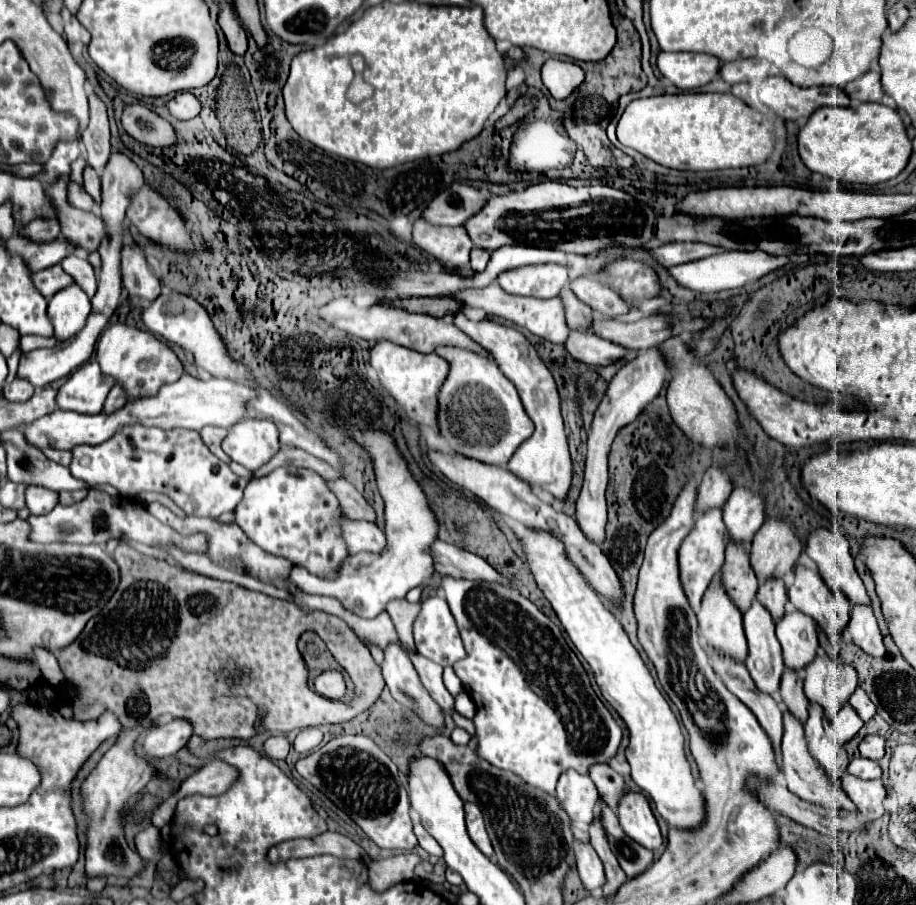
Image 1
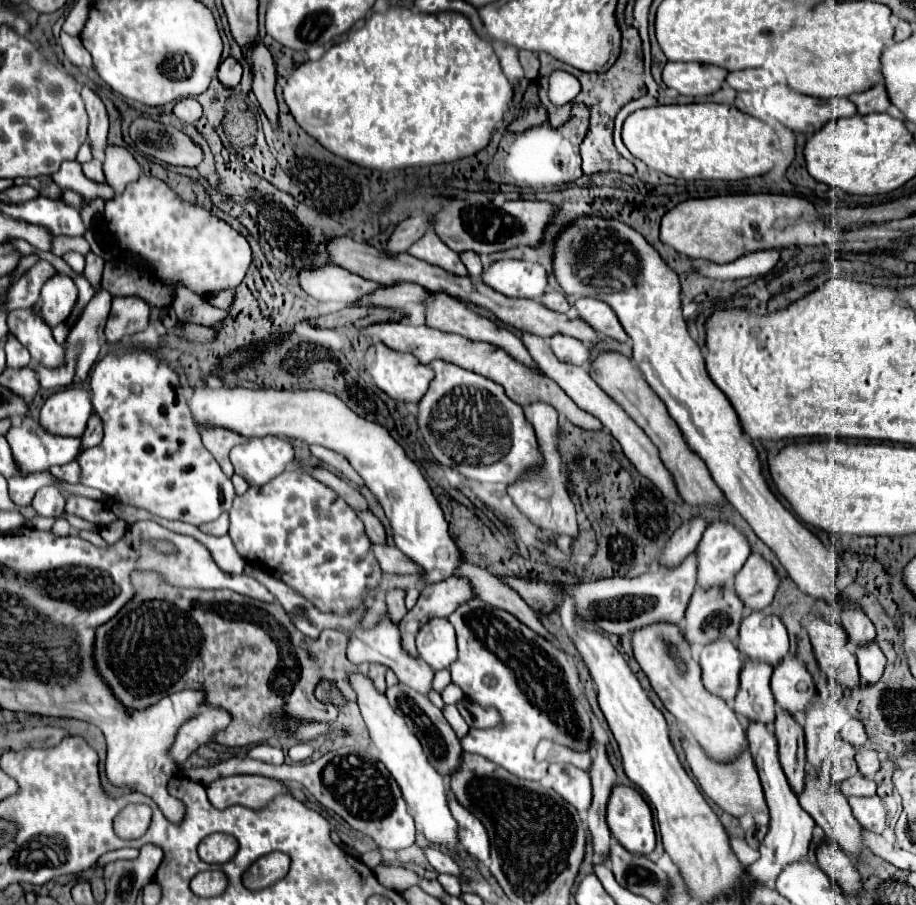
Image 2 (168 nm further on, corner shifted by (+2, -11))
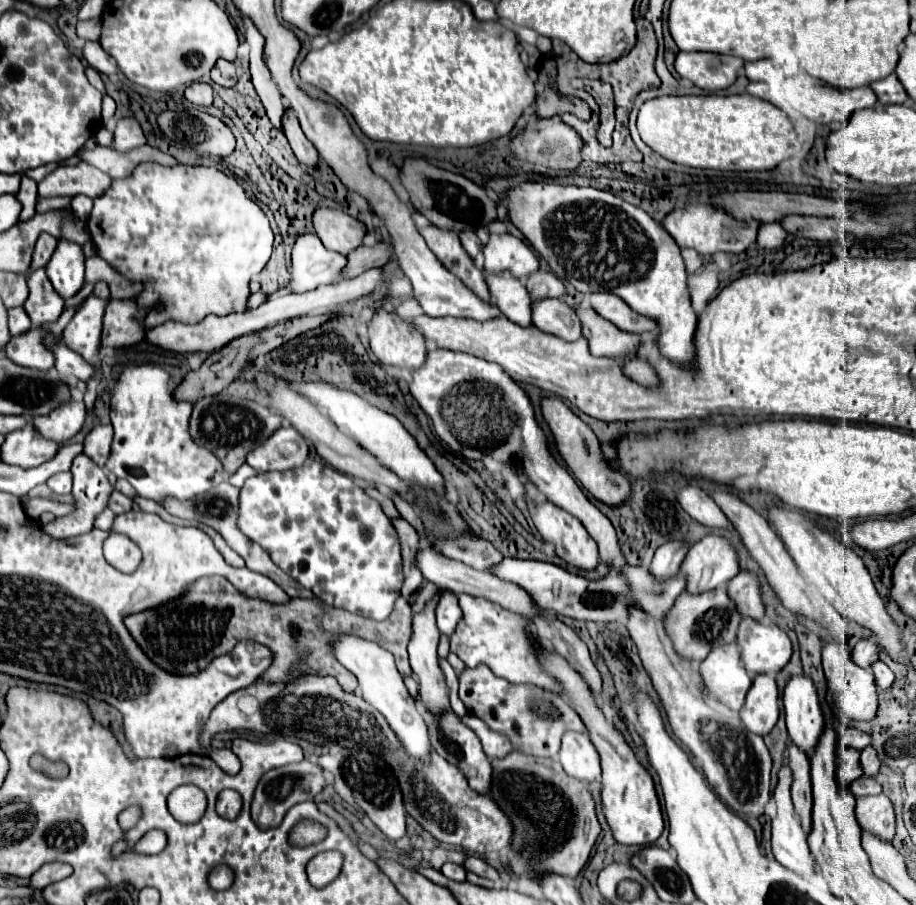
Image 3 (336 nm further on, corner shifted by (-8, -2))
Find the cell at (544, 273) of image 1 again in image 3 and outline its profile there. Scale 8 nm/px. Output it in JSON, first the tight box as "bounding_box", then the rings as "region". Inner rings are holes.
{"bounding_box":[484,235,540,281],"region":[[[490,235],[490,241],[484,245],[484,271],[500,275],[504,271],[510,271],[516,279],[526,281],[532,273],[536,273],[540,269],[540,259],[538,255],[532,251],[532,247],[528,247],[524,241],[516,239],[514,235]]]}

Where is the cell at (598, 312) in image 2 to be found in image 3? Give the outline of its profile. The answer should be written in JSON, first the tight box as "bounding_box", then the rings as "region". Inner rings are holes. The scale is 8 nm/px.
{"bounding_box":[588,293,656,335],"region":[[[592,293],[588,297],[592,309],[612,321],[618,329],[628,331],[628,333],[636,333],[642,335],[646,331],[654,331],[656,323],[652,323],[652,319],[642,319],[642,315],[636,315],[620,297],[616,297],[614,293]]]}

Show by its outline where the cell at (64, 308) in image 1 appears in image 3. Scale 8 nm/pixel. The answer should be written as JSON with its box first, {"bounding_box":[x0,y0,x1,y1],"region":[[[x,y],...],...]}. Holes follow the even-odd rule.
{"bounding_box":[46,239,84,299],"region":[[[60,239],[52,261],[46,267],[48,279],[62,299],[74,297],[84,285],[84,253],[82,247]]]}

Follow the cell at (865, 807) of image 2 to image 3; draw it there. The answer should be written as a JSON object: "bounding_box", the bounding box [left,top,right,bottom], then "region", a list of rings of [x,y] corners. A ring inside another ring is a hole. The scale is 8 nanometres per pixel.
{"bounding_box":[856,795,894,841],"region":[[[862,795],[856,799],[856,819],[858,823],[878,835],[880,839],[892,841],[894,837],[894,807],[890,799],[880,795]]]}

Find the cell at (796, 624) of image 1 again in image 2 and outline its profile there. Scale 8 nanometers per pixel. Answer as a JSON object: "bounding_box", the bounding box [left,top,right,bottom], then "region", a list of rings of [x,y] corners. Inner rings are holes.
{"bounding_box":[772,656,816,716],"region":[[[786,656],[772,672],[772,692],[776,704],[790,716],[796,716],[806,710],[812,696],[816,694],[812,676],[806,670],[804,662]]]}

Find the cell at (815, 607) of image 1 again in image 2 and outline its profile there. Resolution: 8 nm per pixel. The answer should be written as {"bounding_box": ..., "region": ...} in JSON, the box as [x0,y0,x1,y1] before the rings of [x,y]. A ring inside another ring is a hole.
{"bounding_box":[806,618,860,688],"region":[[[808,618],[806,628],[818,666],[826,674],[828,682],[844,688],[860,686],[856,658],[848,650],[846,632],[824,618]]]}

